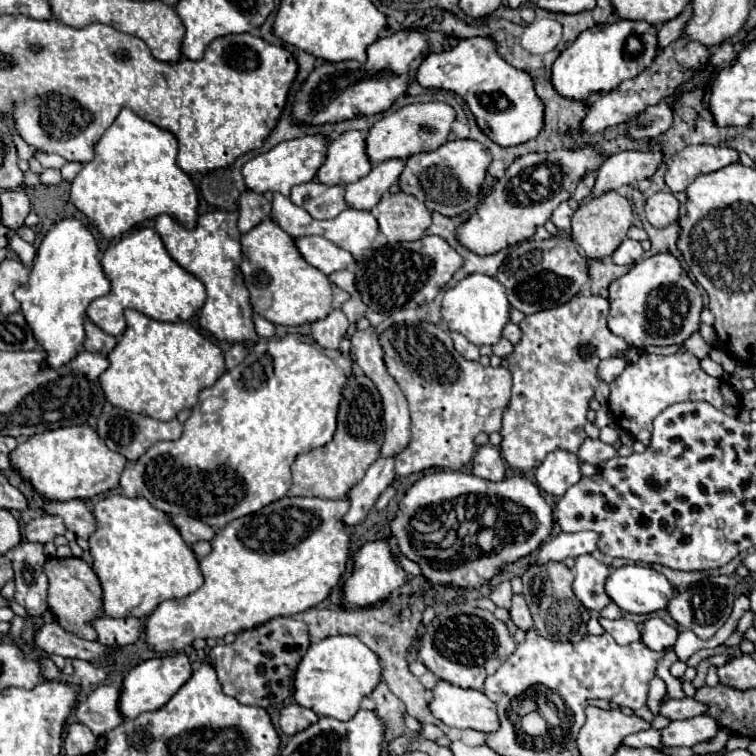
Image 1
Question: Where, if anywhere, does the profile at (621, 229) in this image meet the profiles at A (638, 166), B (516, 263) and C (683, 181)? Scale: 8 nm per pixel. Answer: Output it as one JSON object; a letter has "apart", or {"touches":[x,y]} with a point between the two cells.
{"A":{"touches":[604,192]},"B":{"touches":[579,247]},"C":"apart"}

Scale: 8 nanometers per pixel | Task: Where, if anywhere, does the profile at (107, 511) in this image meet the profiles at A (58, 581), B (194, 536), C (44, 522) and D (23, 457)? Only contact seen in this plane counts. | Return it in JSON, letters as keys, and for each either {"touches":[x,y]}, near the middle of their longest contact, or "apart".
{"A":{"touches":[101,587]},"B":{"touches":[179,532]},"C":"apart","D":{"touches":[104,494]}}

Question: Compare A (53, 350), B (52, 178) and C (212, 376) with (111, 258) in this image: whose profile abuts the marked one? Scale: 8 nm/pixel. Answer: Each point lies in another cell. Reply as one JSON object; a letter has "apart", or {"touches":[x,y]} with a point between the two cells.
{"A":{"touches":[109,289]},"B":"apart","C":{"touches":[147,316]}}

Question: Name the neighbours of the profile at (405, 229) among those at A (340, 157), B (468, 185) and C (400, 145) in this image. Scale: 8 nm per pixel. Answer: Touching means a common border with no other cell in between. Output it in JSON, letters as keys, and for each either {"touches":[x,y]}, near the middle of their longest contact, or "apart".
{"A":"apart","B":{"touches":[416,198]},"C":"apart"}

